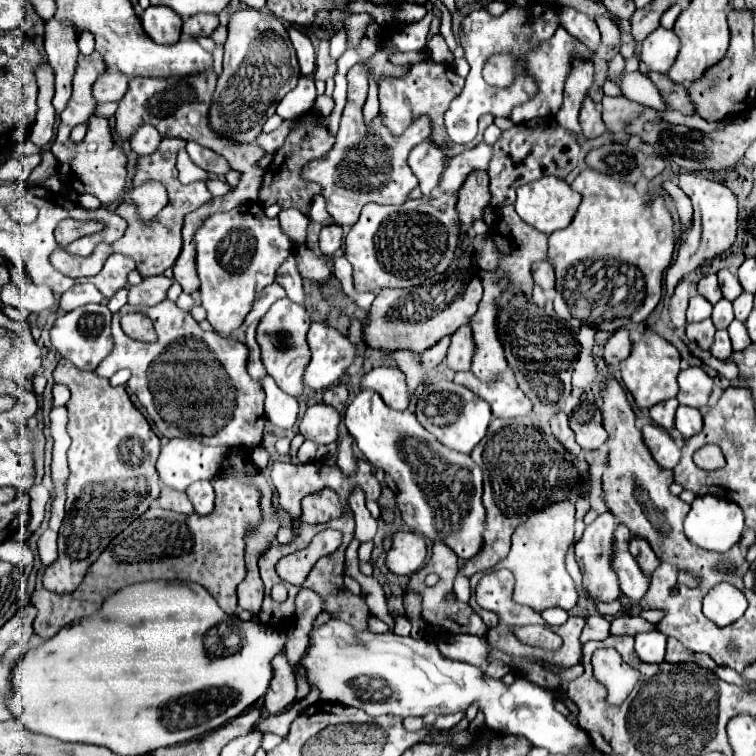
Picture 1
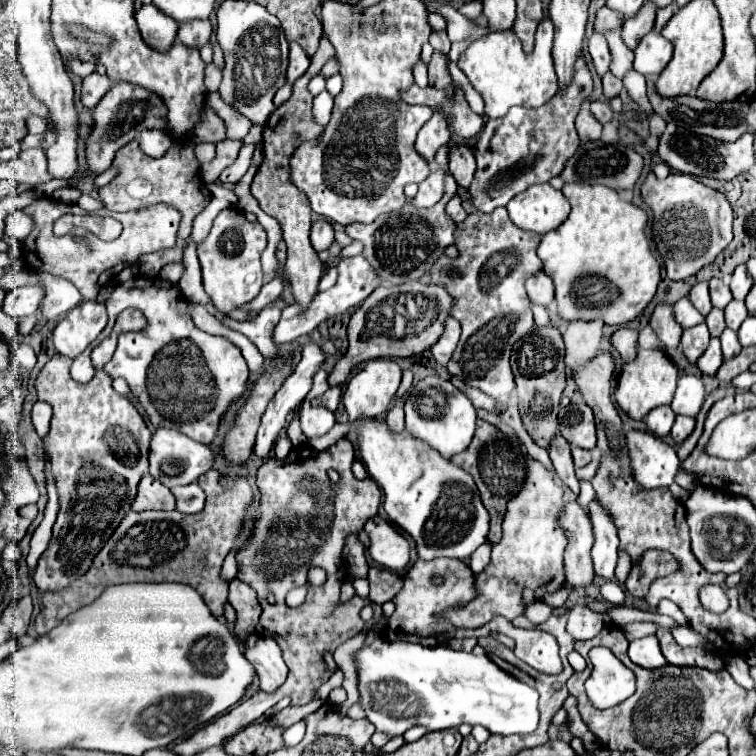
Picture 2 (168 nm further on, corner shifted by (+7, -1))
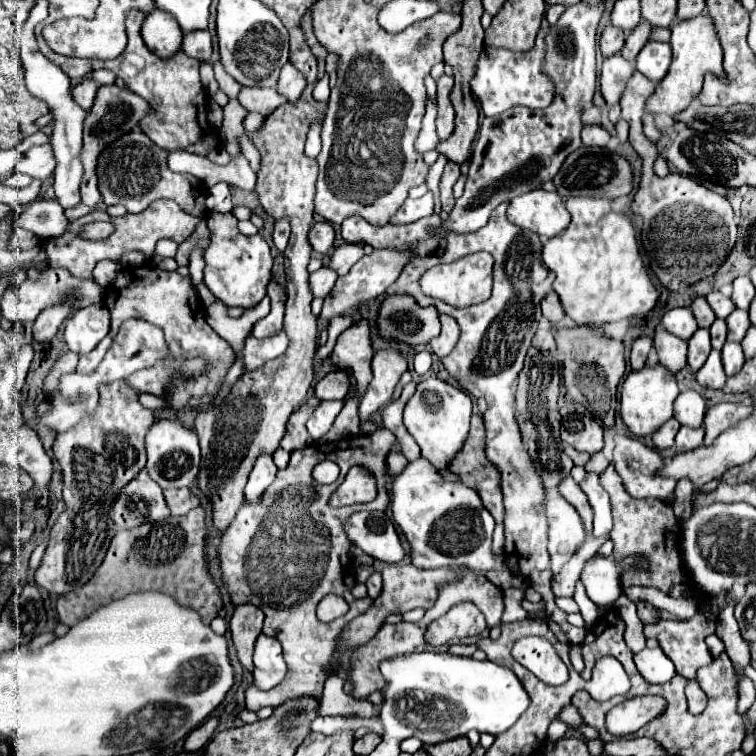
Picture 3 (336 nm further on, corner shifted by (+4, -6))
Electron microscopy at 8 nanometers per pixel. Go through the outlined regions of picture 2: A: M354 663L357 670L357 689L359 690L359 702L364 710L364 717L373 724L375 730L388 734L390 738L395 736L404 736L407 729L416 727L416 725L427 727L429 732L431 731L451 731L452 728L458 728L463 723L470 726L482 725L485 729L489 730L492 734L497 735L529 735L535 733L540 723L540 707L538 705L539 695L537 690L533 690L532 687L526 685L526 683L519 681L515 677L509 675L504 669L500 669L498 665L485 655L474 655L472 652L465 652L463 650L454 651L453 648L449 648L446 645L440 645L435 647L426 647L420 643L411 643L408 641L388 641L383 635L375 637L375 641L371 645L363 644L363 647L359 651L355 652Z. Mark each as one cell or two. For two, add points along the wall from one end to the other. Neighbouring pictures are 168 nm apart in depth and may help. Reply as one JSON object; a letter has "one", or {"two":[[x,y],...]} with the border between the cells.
{"A":"one"}

